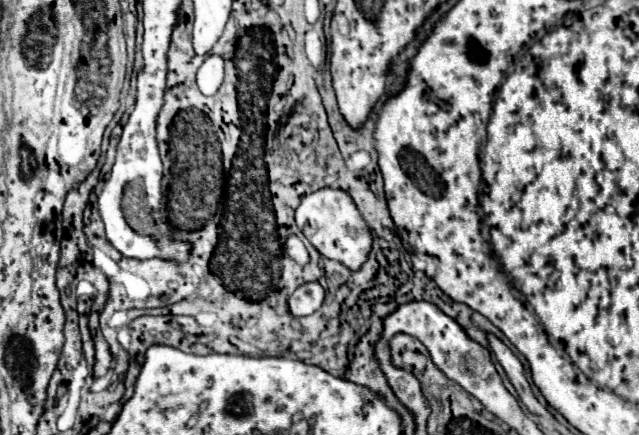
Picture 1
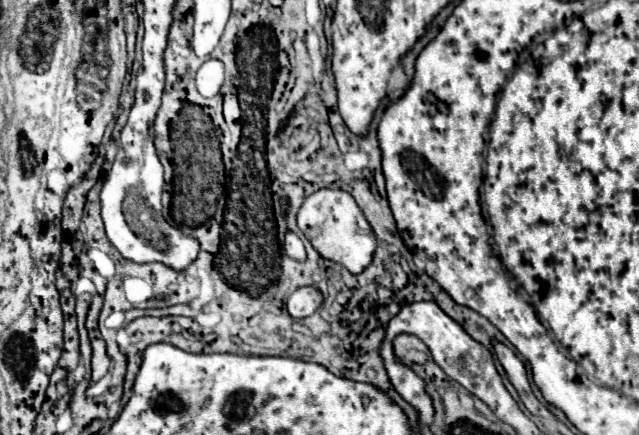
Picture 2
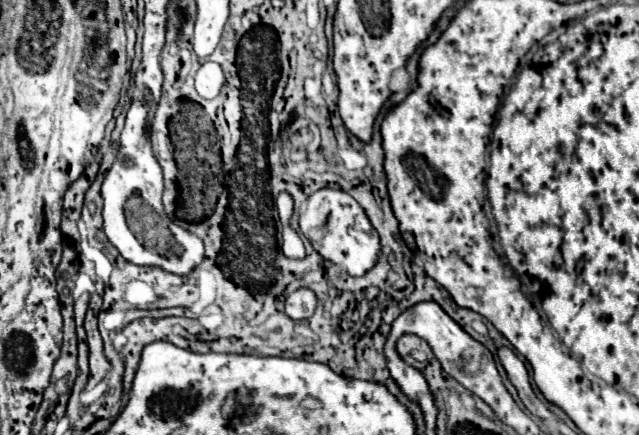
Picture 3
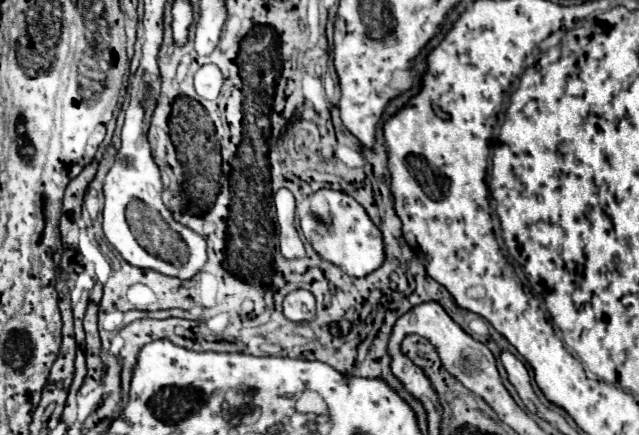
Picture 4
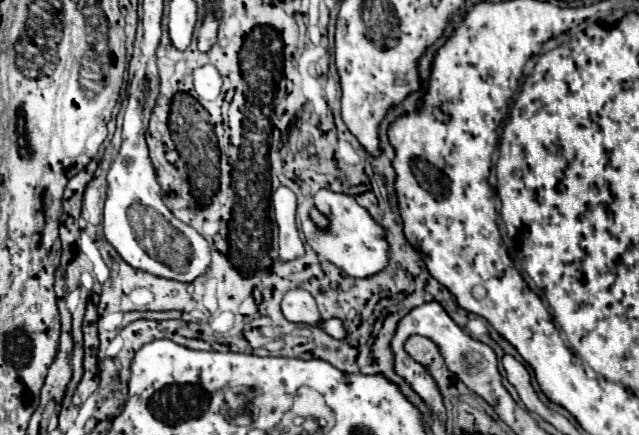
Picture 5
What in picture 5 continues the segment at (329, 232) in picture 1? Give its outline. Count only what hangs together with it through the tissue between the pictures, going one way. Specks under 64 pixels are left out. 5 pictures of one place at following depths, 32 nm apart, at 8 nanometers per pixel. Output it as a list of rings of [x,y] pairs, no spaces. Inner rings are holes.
[[[320,190],[314,196],[314,206],[330,218],[330,228],[326,232],[316,228],[310,220],[302,222],[302,232],[306,236],[306,242],[312,246],[316,254],[324,256],[328,262],[336,264],[348,276],[354,276],[354,278],[374,276],[388,266],[390,246],[386,240],[386,230],[357,203],[353,196],[336,194],[332,190]]]

